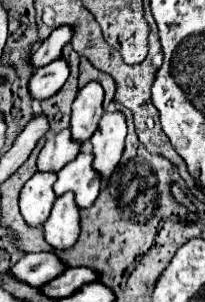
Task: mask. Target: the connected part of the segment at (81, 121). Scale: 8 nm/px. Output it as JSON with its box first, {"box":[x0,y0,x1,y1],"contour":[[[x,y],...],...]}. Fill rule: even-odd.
{"box":[70,81,104,141],"contour":[[[98,81],[86,83],[78,97],[72,103],[72,119],[70,119],[70,131],[76,141],[86,141],[92,137],[92,133],[98,127],[98,119],[102,115],[102,101],[104,101],[104,89]]]}

